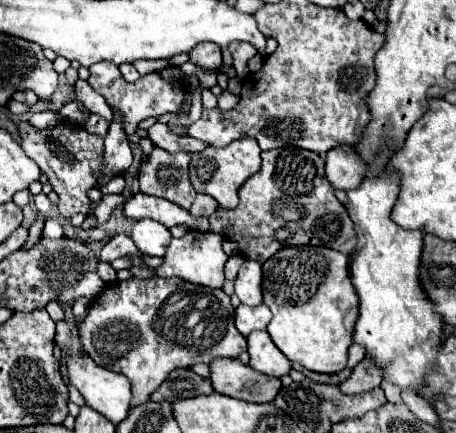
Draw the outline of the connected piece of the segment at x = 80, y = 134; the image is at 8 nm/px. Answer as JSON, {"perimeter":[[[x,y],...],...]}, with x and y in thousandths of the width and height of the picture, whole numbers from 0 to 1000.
{"perimeter":[[[59,279],[37,284],[37,298],[46,307],[46,339],[50,349],[86,381],[86,390],[103,404],[107,427],[129,450],[129,492],[138,501],[156,501],[164,492],[191,492],[200,460],[191,455],[191,441],[213,427],[217,395],[226,395],[226,316],[191,307],[182,293],[160,289],[151,279],[138,279],[121,289],[116,298],[90,303],[72,293]]]}

